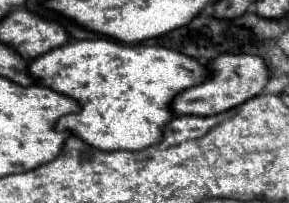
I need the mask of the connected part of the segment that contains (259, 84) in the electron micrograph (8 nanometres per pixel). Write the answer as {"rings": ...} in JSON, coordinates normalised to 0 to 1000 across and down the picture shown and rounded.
{"rings":[[[772,266],[723,315],[723,345],[737,355],[737,374],[716,404],[647,433],[599,493],[599,552],[612,571],[626,571],[626,562],[737,571],[737,562],[799,542],[799,532],[855,502],[862,483],[896,473],[938,384],[910,286],[869,276],[869,266]]]}

